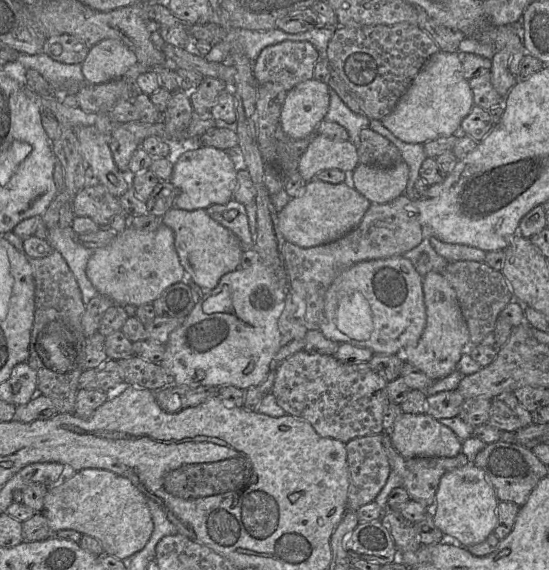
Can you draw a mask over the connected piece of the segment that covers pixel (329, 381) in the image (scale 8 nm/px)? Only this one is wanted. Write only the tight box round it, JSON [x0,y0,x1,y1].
[271,349,390,444]

